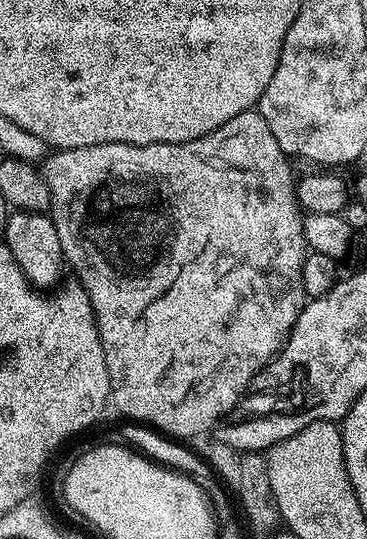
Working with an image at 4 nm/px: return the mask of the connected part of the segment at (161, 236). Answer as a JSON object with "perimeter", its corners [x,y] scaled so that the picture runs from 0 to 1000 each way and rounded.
{"perimeter":[[[703,204],[646,212],[646,219],[624,219],[613,234],[591,234],[591,241],[526,263],[256,267],[155,278],[114,299],[112,317],[139,354],[134,399],[155,419],[174,484],[210,505],[215,525],[248,555],[275,649],[286,649],[286,679],[297,679],[300,748],[330,770],[346,772],[335,776],[409,790],[466,813],[561,809],[575,792],[589,792],[586,779],[605,781],[632,770],[638,757],[643,763],[646,751],[676,733],[684,703],[771,644],[831,562],[820,501],[842,466],[826,445],[826,410],[815,377],[804,373],[807,328],[793,327],[793,304],[766,271],[755,271],[733,226],[722,226]]]}

